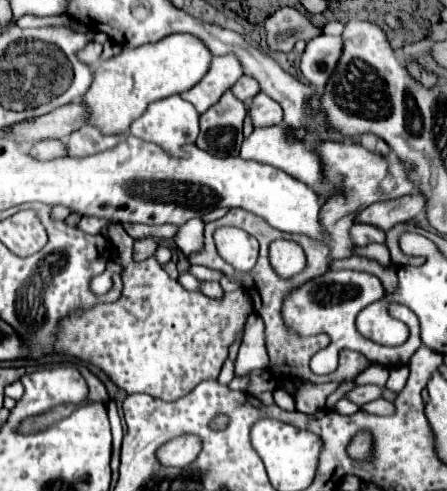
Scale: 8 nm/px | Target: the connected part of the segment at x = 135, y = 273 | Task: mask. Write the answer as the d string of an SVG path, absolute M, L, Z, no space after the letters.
M110 224L106 236L114 246L114 260L122 266L122 298L118 298L118 302L94 306L94 310L86 310L86 314L64 318L62 334L58 334L60 340L54 344L54 352L70 354L84 362L90 362L92 366L100 368L126 394L146 392L162 400L178 400L186 396L190 390L194 390L194 386L198 386L202 380L218 378L228 358L228 348L240 336L246 318L252 312L250 296L246 308L246 290L224 292L220 300L208 298L200 292L190 292L182 288L176 280L172 280L154 256L142 262L134 262L132 238L124 232L122 224Z

